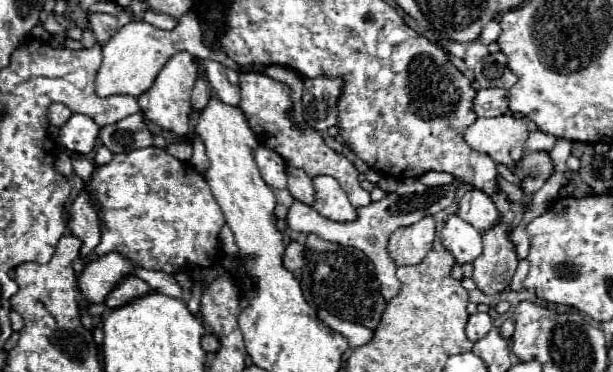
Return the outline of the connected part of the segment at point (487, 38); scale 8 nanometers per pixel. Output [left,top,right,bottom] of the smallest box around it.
[480,20,500,44]

